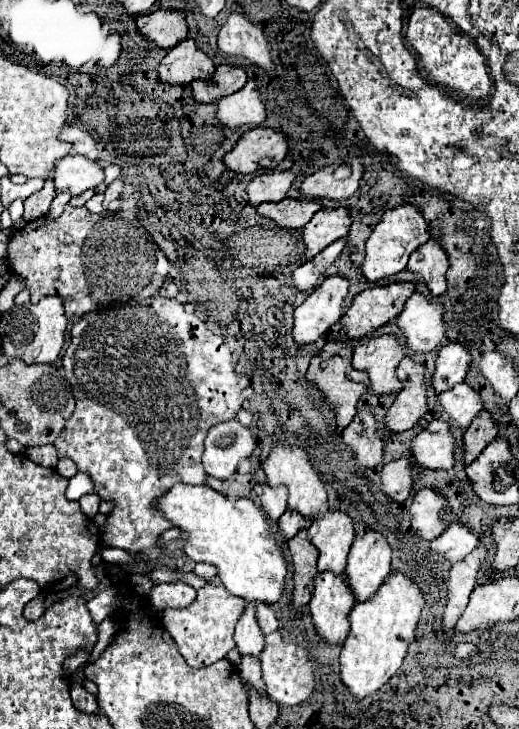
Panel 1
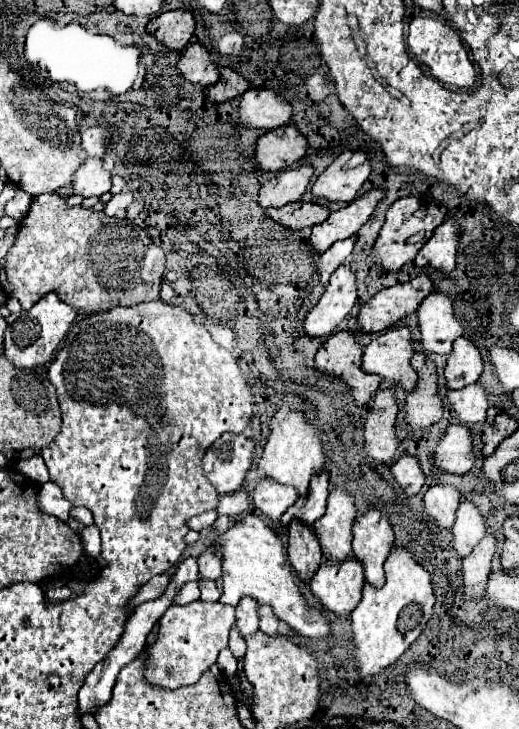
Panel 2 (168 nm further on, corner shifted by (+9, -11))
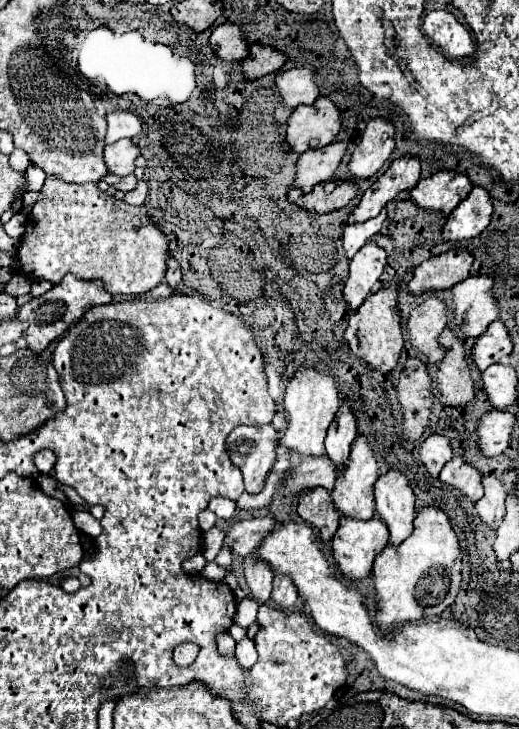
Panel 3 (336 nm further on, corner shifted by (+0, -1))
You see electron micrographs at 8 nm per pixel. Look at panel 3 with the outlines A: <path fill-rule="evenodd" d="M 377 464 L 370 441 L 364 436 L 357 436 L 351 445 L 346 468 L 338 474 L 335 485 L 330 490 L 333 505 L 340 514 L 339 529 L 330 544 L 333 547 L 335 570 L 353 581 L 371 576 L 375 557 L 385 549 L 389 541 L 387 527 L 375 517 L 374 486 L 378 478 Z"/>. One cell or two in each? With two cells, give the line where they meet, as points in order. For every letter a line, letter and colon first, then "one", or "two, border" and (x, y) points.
A: two, border (340, 516), (356, 520), (368, 520), (375, 517)

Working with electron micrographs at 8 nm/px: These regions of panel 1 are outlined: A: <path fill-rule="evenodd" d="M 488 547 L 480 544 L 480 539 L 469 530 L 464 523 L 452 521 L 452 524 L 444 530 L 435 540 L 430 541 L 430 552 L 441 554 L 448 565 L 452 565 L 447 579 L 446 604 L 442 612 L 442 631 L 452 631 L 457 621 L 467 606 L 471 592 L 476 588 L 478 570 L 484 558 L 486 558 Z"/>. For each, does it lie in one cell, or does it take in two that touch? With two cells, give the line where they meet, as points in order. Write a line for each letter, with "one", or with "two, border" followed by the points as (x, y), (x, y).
A: two, border (479, 543), (466, 555), (452, 565)

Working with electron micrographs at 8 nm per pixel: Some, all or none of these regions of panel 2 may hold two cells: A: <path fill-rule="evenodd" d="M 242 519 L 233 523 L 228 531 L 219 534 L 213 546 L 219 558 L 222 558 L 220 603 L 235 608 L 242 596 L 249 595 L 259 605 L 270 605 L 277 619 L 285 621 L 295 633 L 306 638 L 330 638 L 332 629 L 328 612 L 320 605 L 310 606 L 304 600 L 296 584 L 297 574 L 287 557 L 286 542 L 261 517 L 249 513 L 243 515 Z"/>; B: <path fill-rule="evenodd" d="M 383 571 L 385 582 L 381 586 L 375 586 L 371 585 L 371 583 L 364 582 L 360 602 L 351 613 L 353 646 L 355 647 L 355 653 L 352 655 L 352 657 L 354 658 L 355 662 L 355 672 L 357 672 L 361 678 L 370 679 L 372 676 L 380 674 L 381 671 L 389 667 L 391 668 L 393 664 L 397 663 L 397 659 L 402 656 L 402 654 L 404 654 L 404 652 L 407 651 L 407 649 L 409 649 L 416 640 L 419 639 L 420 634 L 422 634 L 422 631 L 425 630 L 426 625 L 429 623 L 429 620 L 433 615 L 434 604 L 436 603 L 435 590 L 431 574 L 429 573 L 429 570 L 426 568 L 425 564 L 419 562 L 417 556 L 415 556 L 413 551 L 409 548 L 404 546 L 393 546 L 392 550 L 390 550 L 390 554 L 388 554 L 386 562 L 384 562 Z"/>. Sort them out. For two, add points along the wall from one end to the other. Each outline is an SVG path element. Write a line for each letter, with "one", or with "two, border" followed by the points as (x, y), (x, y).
A: one
B: one

